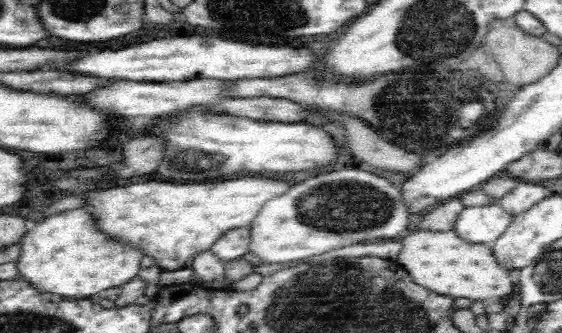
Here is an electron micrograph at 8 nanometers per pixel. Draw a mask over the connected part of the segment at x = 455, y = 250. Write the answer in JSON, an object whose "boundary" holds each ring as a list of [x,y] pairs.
{"boundary":[[[455,230],[434,232],[417,231],[401,241],[402,247],[396,261],[407,269],[409,277],[424,288],[447,295],[451,299],[463,297],[471,302],[483,303],[507,299],[516,291],[511,279],[511,268],[501,265],[494,249],[488,245],[473,244],[459,237]]]}

